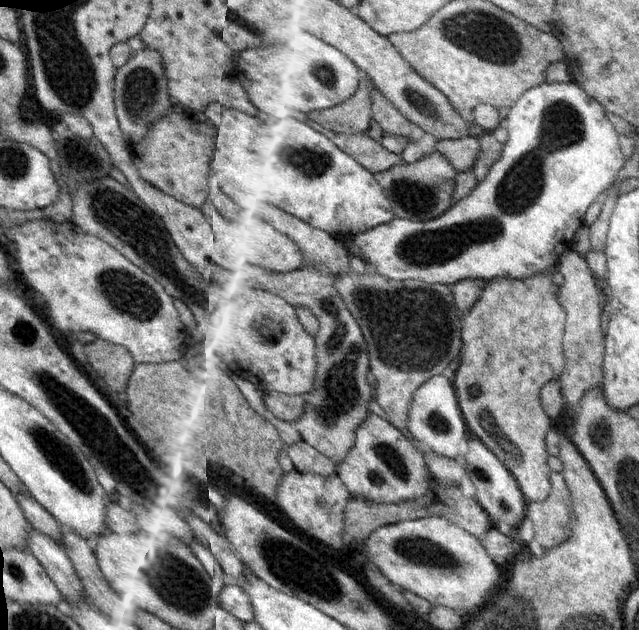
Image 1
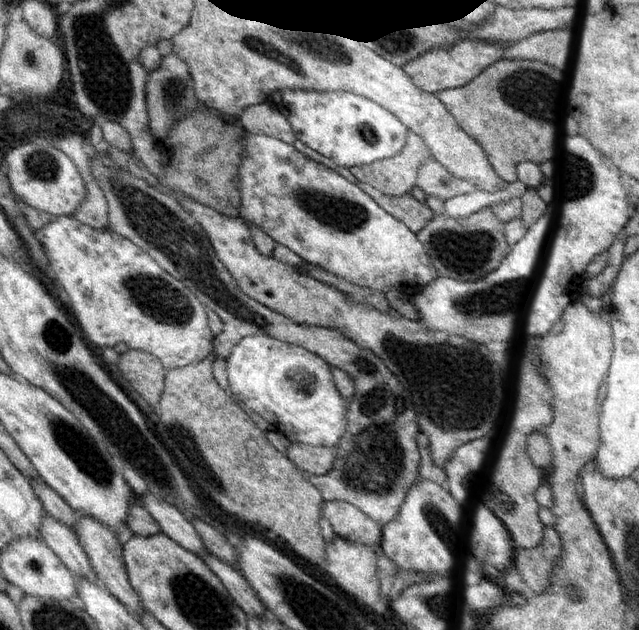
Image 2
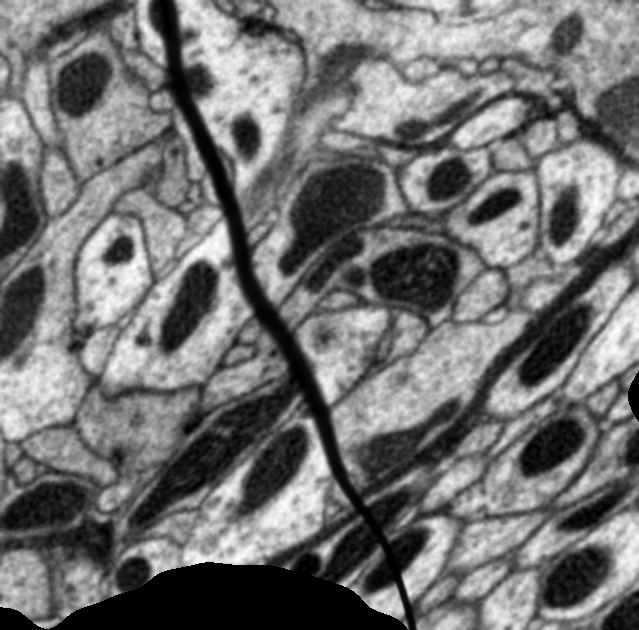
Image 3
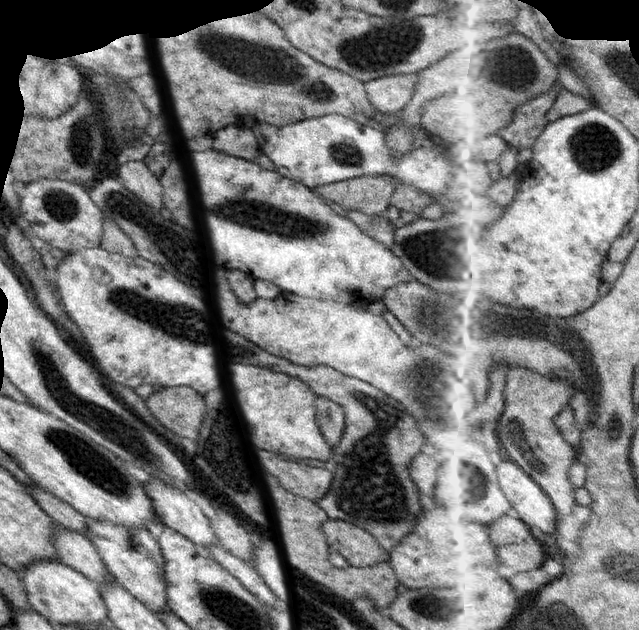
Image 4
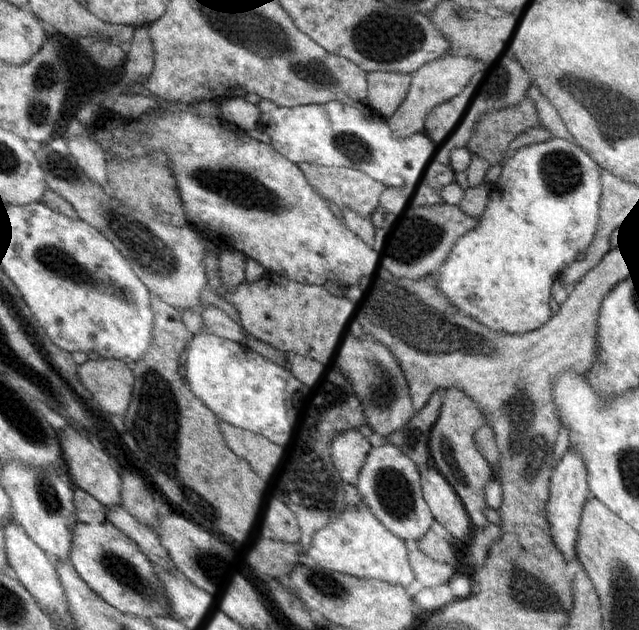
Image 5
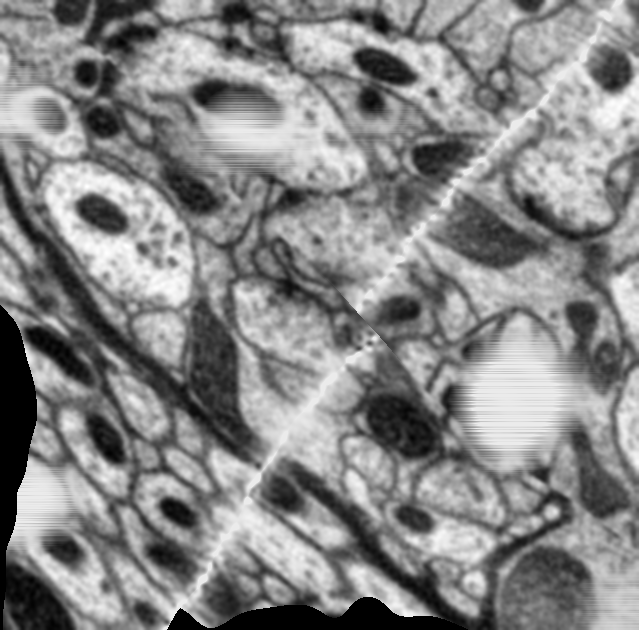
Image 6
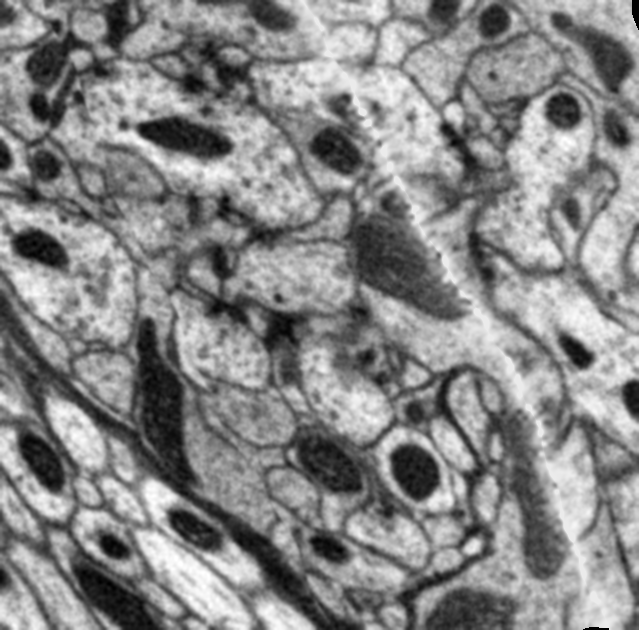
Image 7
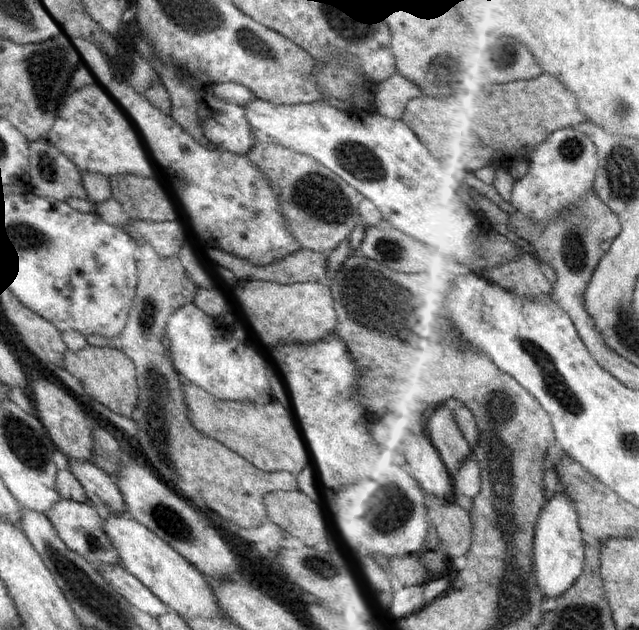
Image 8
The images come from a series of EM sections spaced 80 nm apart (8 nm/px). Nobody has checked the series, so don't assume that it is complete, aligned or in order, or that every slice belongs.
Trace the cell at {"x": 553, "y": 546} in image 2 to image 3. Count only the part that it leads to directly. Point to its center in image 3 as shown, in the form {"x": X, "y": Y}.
{"x": 530, "y": 80}

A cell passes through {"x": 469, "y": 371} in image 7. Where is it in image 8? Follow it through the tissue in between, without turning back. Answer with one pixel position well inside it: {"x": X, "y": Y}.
{"x": 443, "y": 429}

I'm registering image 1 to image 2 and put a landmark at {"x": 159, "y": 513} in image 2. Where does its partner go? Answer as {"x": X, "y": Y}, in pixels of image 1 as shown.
{"x": 126, "y": 506}

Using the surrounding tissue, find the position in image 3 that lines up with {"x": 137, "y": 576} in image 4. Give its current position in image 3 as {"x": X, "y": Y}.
{"x": 491, "y": 546}

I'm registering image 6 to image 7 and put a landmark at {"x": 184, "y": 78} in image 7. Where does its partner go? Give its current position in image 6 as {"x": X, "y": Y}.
{"x": 220, "y": 40}

